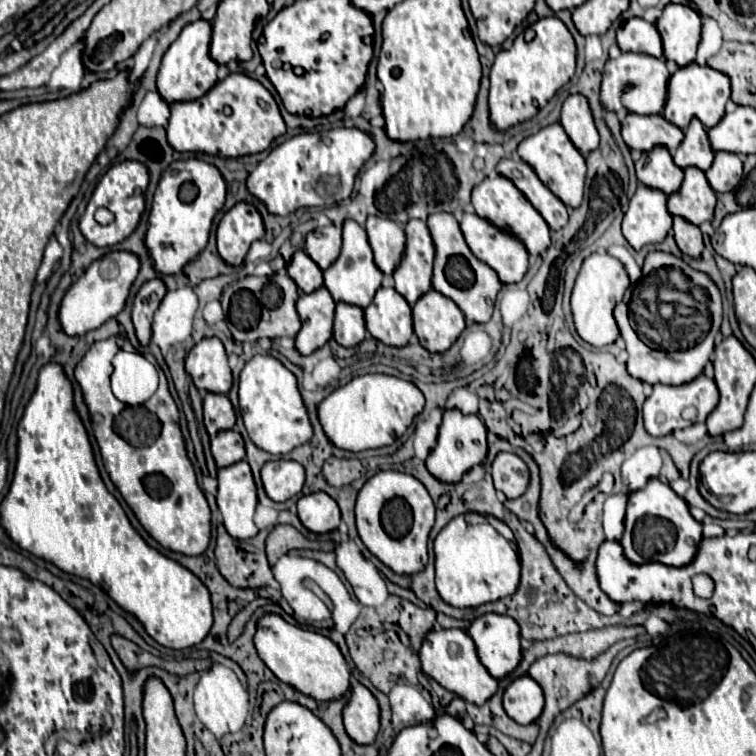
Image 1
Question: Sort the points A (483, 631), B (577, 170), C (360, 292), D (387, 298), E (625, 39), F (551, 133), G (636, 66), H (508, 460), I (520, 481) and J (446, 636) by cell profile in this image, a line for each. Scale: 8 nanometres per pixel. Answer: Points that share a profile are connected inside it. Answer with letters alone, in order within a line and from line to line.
A
B F
C
D
E
G
H I
J

